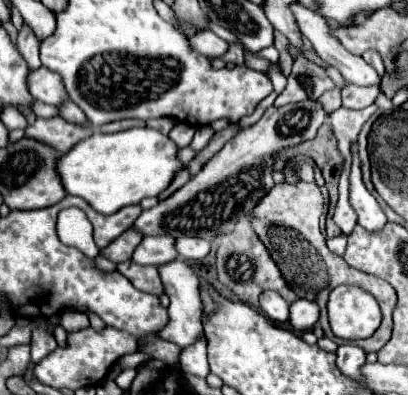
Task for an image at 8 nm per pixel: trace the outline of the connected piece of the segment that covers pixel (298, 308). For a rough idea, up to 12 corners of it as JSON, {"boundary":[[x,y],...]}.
{"boundary":[[299,298],[291,304],[291,326],[311,330],[319,318],[313,300]]}

